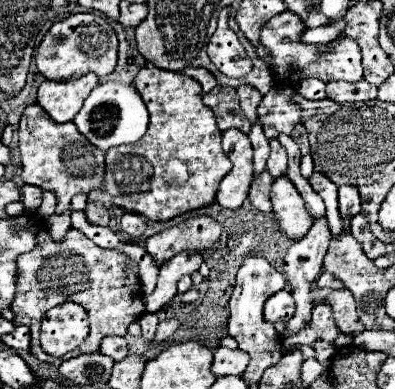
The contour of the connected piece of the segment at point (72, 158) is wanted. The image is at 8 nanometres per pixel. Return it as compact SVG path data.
M27 105L23 117L19 121L19 149L21 149L21 177L29 185L37 185L43 191L53 191L57 197L56 213L61 213L70 208L71 197L77 193L89 193L103 183L105 171L105 153L91 145L73 123L55 123L47 117L41 105Z

